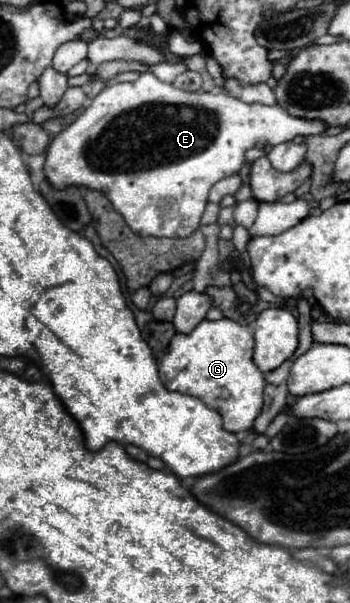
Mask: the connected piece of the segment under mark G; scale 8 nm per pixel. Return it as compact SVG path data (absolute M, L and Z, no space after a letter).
M222 318L216 322L202 320L192 334L176 334L164 358L158 364L162 384L172 392L200 398L206 406L220 412L224 430L250 430L262 410L264 376L252 360L254 336L250 326Z

